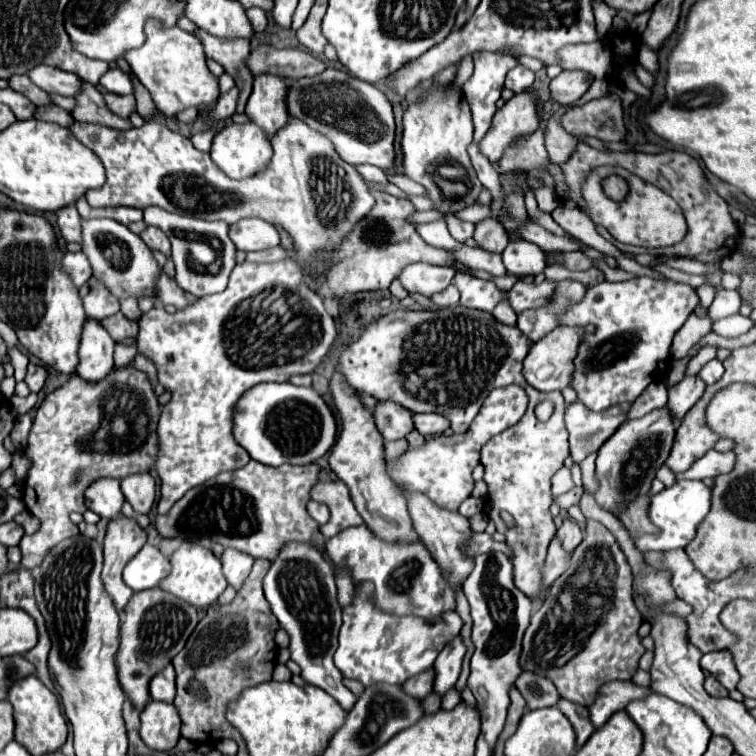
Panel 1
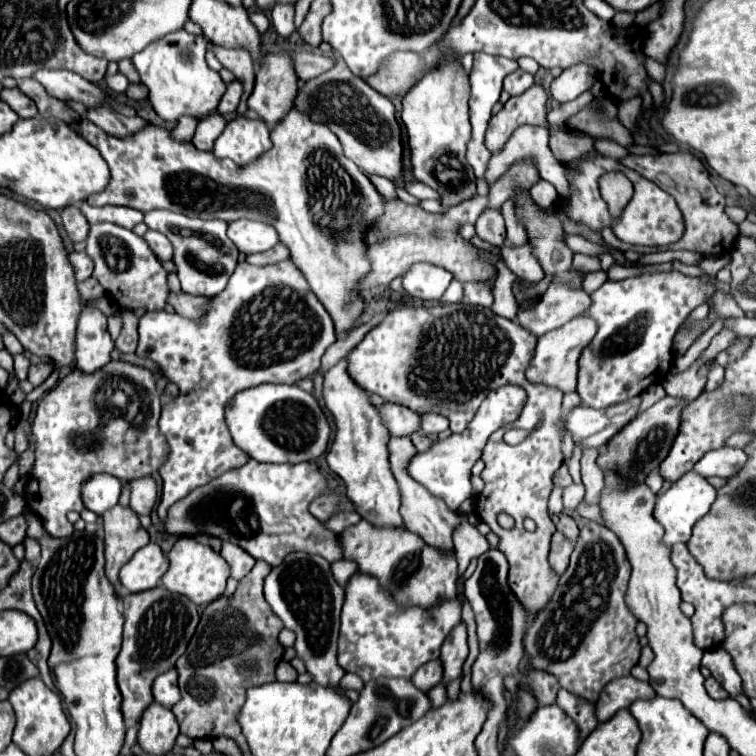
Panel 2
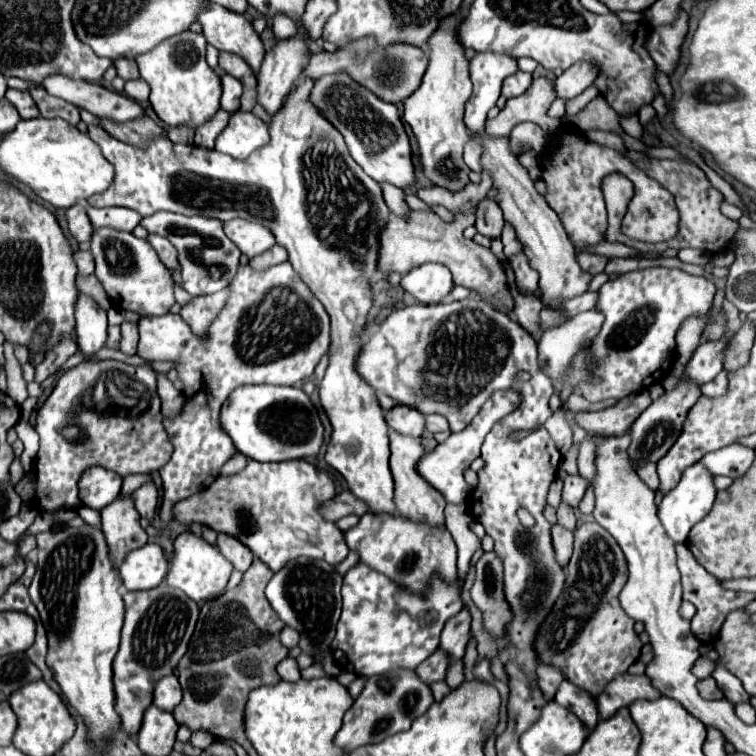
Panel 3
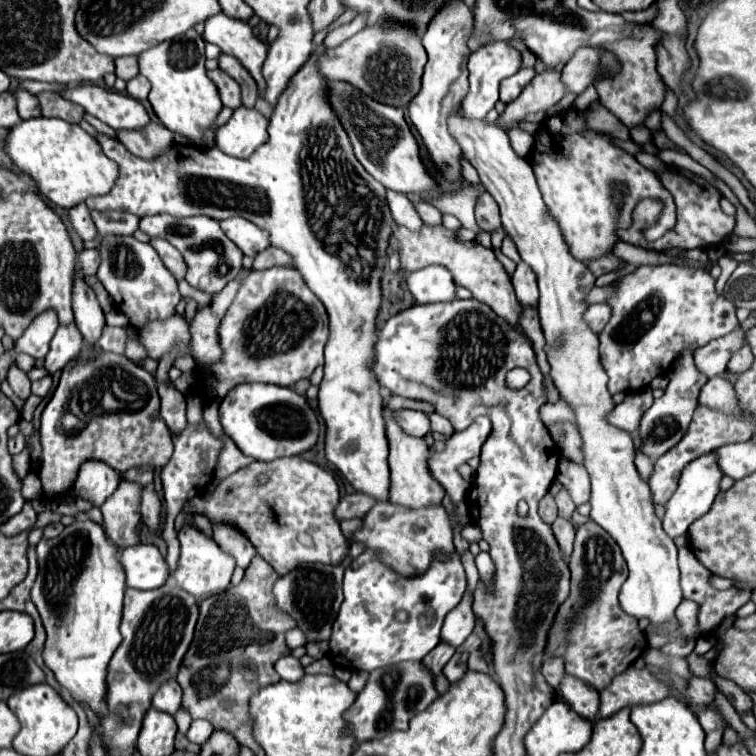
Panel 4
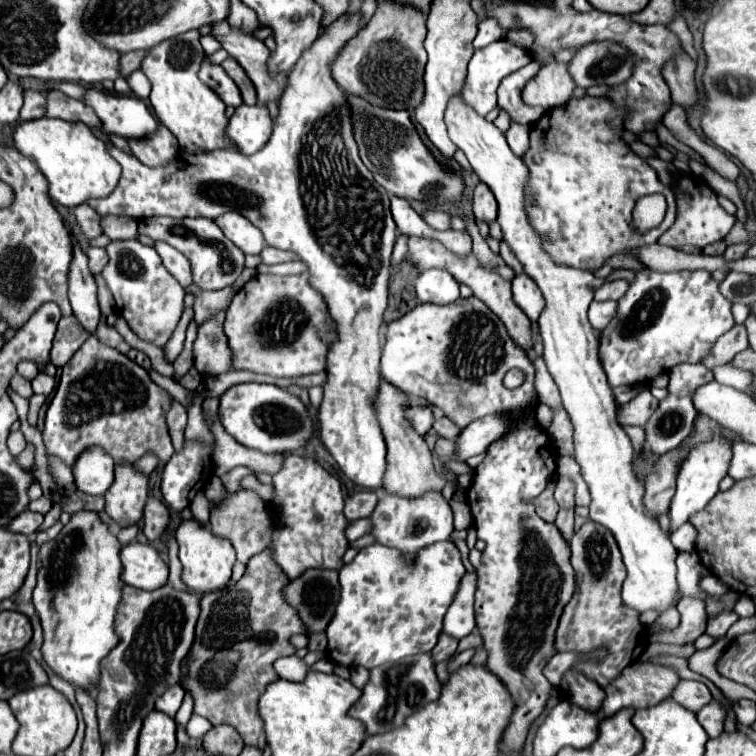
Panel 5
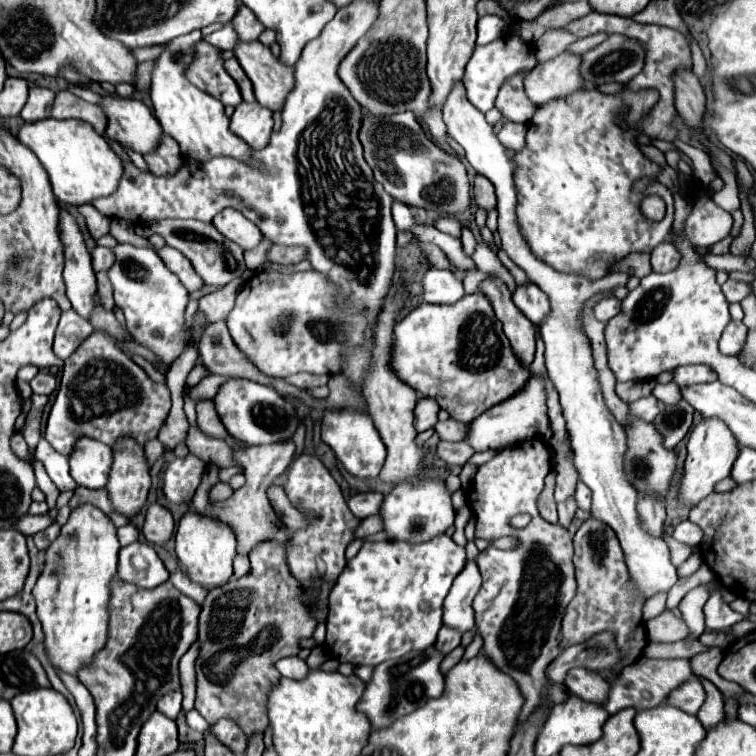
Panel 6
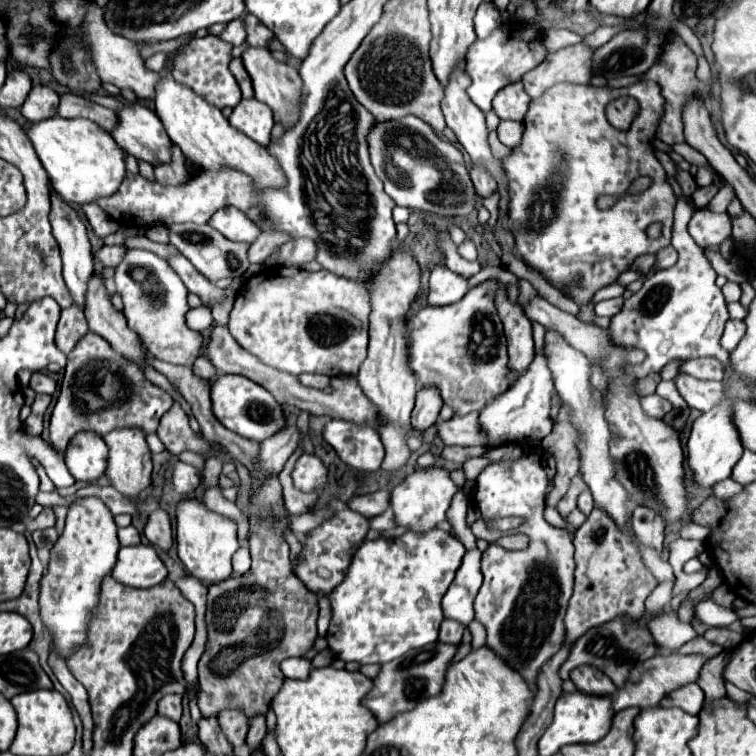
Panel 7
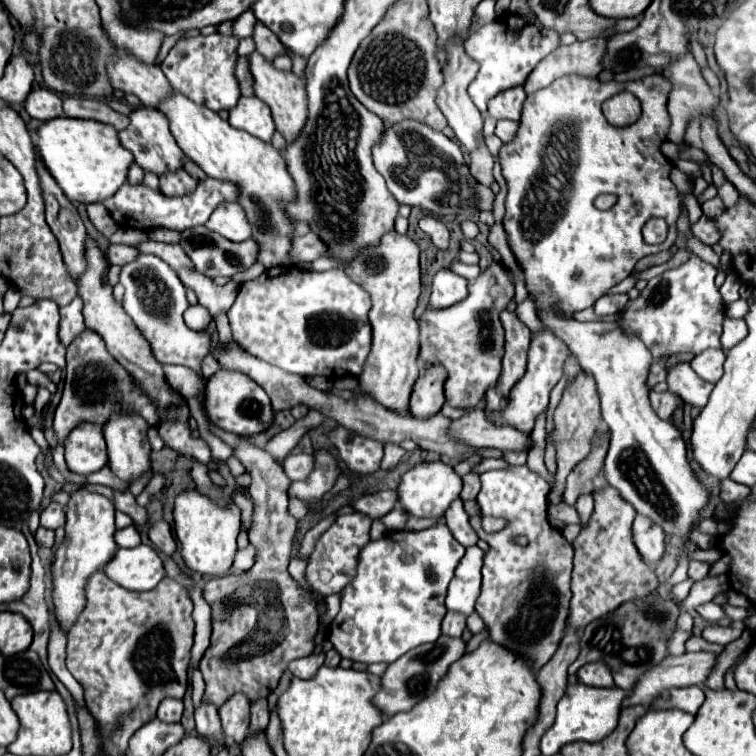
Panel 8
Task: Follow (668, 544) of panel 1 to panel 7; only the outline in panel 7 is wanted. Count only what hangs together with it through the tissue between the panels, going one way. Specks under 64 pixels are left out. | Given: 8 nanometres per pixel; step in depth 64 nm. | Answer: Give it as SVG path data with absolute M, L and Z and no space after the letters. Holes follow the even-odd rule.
M726 400L712 412L704 412L692 424L692 432L690 432L690 440L688 440L688 466L694 472L694 476L692 476L694 484L698 488L710 490L716 482L726 480L730 476L732 468L736 466L736 462L740 460L742 452L744 452L744 446L740 442L736 426L732 424L732 418L728 412L728 400Z

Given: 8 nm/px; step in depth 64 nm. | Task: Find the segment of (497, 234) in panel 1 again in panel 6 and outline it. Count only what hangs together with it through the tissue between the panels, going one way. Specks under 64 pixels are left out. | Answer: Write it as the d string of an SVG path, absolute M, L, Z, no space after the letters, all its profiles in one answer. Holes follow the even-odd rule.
M476 176L476 178L474 178L474 188L472 188L472 192L474 192L474 200L476 200L478 208L482 208L482 210L486 210L486 212L490 212L490 210L496 208L494 188L492 188L492 184L490 184L488 180L484 180L482 176Z

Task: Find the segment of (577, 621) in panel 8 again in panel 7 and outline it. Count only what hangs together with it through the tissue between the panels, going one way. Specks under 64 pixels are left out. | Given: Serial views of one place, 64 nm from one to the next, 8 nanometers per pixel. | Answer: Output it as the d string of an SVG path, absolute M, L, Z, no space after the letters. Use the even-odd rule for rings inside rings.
M594 508L594 518L588 518L574 534L574 546L576 546L576 584L574 584L574 594L570 598L568 604L568 612L564 618L564 626L566 626L566 640L564 646L572 646L580 636L584 636L590 628L602 626L606 622L612 620L626 620L626 622L638 622L644 616L644 600L646 596L656 588L656 580L652 580L652 576L648 576L648 572L644 572L644 568L640 568L640 556L636 552L636 546L632 544L630 536L626 532L620 532L620 528L616 528L616 524L610 524L608 516L604 516L604 512L600 512L598 508Z

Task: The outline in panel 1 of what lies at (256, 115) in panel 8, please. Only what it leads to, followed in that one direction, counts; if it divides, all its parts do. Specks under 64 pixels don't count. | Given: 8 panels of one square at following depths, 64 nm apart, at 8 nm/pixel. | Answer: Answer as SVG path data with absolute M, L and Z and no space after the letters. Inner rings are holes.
M252 122L230 124L230 126L224 126L214 136L210 158L228 178L244 180L244 178L252 178L254 174L260 174L262 170L268 168L270 158L272 158L272 146L268 140L264 140L264 132L260 132L260 128L256 128L256 124L252 124Z

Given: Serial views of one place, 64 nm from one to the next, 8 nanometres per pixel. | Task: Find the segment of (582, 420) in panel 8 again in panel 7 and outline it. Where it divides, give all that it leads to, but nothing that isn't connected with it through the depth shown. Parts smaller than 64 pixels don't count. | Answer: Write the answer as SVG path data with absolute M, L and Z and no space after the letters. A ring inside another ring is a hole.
M564 406L560 408L558 422L554 424L552 434L542 440L542 446L556 460L554 490L548 496L548 504L556 506L562 500L562 496L568 492L570 482L578 474L578 464L580 464L576 456L576 432L572 432L572 426L568 424L568 412L564 412Z

